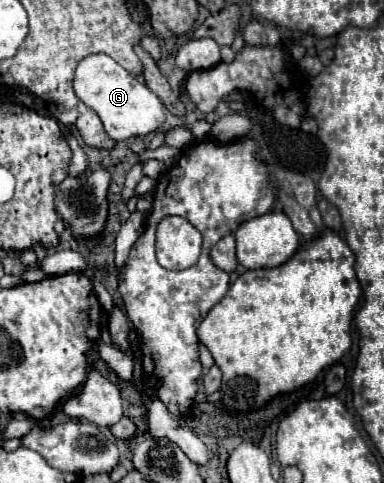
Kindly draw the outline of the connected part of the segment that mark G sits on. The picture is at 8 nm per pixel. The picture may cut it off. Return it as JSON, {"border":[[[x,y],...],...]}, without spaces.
{"border":[[[105,53],[87,55],[77,65],[73,89],[77,97],[101,117],[107,135],[115,141],[153,133],[165,121],[165,107],[159,97],[151,89],[147,89],[139,77],[127,73],[117,61],[113,61]]]}

